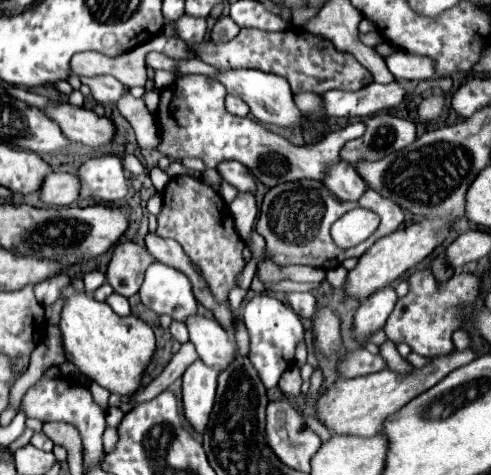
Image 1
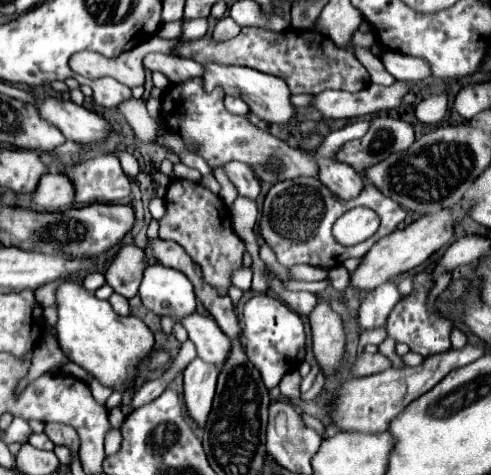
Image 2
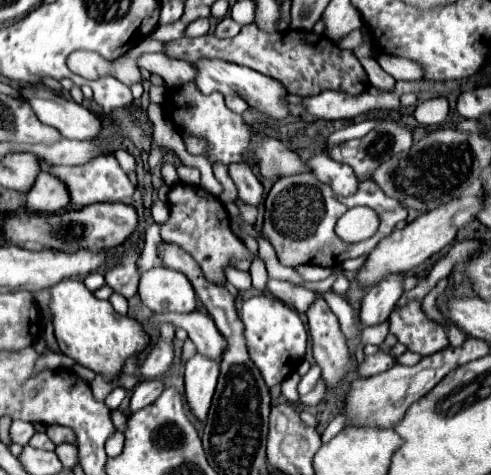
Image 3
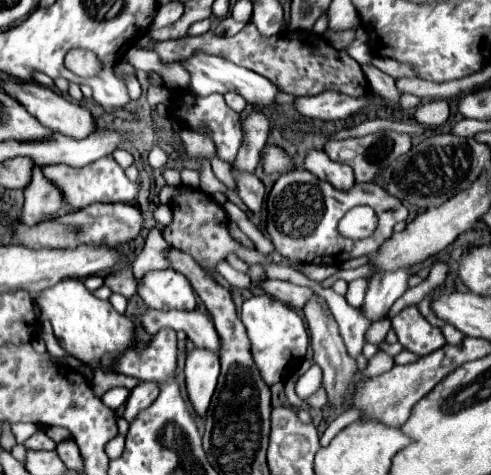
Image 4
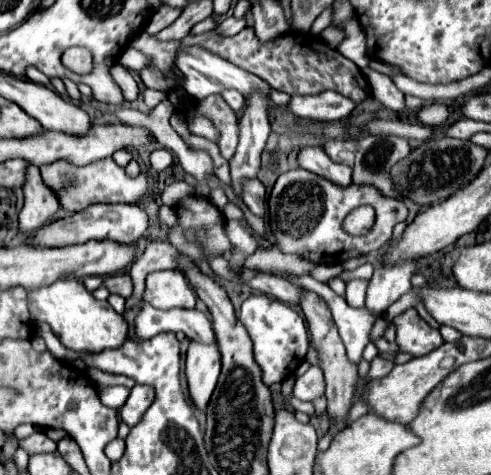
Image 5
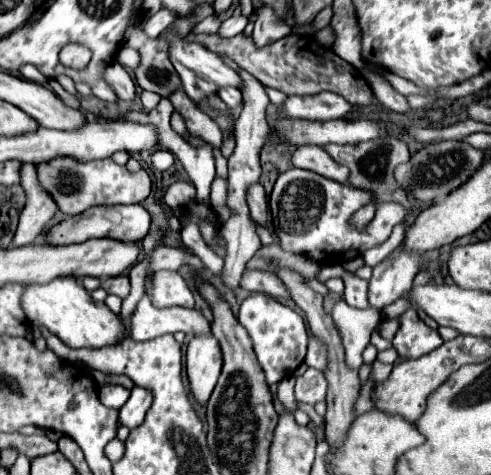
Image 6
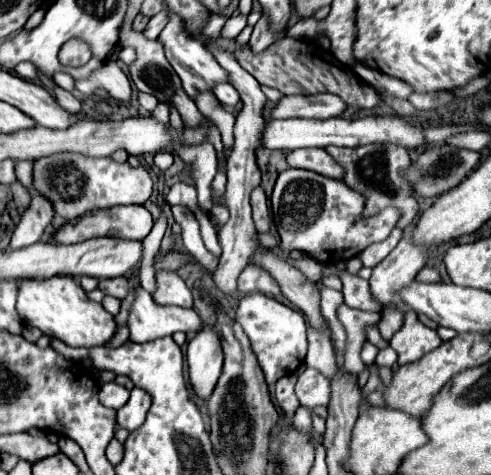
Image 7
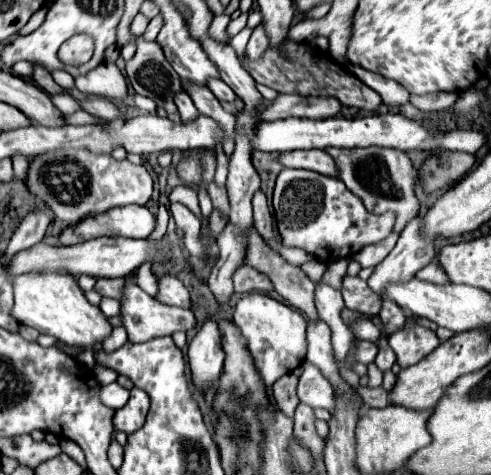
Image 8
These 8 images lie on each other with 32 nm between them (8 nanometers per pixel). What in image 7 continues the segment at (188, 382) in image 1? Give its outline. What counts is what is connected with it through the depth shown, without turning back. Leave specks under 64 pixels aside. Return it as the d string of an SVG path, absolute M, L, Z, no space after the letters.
M206 326L190 340L186 358L192 390L198 398L206 400L222 372L222 348L212 326Z

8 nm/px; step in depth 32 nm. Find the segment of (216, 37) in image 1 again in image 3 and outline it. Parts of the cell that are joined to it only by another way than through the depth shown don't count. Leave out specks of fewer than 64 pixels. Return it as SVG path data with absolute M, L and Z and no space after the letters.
M224 16L224 18L218 22L214 34L216 34L216 38L232 38L232 36L236 36L236 34L240 32L240 28L242 28L242 26L240 26L238 22L234 22L230 16Z

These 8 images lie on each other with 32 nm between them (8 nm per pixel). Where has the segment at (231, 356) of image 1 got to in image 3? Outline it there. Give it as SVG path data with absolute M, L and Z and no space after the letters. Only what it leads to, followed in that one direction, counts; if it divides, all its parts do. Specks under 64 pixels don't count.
M190 312L190 314L154 314L152 326L164 324L164 320L172 322L178 328L184 328L190 336L190 340L196 344L198 354L208 356L210 360L220 362L222 354L226 350L226 338L216 328L214 320L202 312Z

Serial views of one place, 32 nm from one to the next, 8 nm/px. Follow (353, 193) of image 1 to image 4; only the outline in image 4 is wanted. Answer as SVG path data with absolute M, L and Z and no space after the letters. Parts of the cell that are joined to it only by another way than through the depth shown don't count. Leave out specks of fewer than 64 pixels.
M310 150L308 156L304 158L304 168L342 192L350 190L356 184L352 168L348 164L340 164L340 162L330 160L326 156L326 152L322 152L322 150Z

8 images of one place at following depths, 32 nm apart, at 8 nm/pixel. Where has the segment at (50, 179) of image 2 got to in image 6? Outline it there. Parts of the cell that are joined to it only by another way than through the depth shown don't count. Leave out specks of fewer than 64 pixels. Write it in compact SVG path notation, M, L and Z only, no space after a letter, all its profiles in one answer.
M22 164L22 188L26 192L26 206L20 212L20 224L14 236L14 246L34 244L40 232L56 214L54 198L40 186L34 164Z

